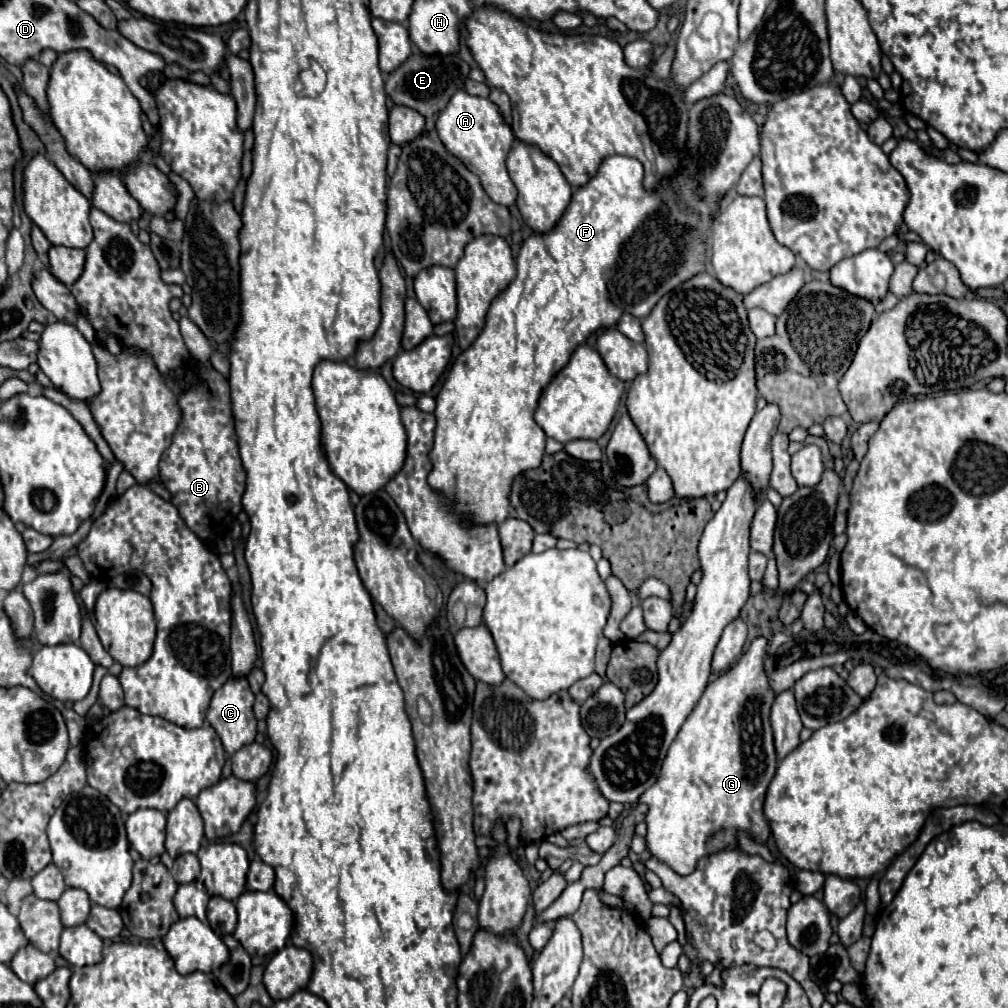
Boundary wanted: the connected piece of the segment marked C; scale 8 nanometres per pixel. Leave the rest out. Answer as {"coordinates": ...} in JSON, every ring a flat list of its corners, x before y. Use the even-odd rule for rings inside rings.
{"coordinates":[[246,677,228,679,224,683,224,687,214,693,214,697,210,701,206,719,214,727,214,731,218,733,218,737,220,737,220,741,224,745,224,751,228,755,236,753,240,747,244,747,248,743,254,743,254,737,256,737,256,717,252,713,252,703,254,703,254,693,250,691]]}

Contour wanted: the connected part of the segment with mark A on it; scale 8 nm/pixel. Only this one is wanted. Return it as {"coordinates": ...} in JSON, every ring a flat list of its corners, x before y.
{"coordinates":[[456,91,448,107,440,113,436,121,436,131,444,147,480,179,486,195,494,203,500,203,504,207,512,207,516,203,518,191,506,171,506,155,512,149,514,133,504,115,500,115,500,109,490,99,472,97,466,91]]}

